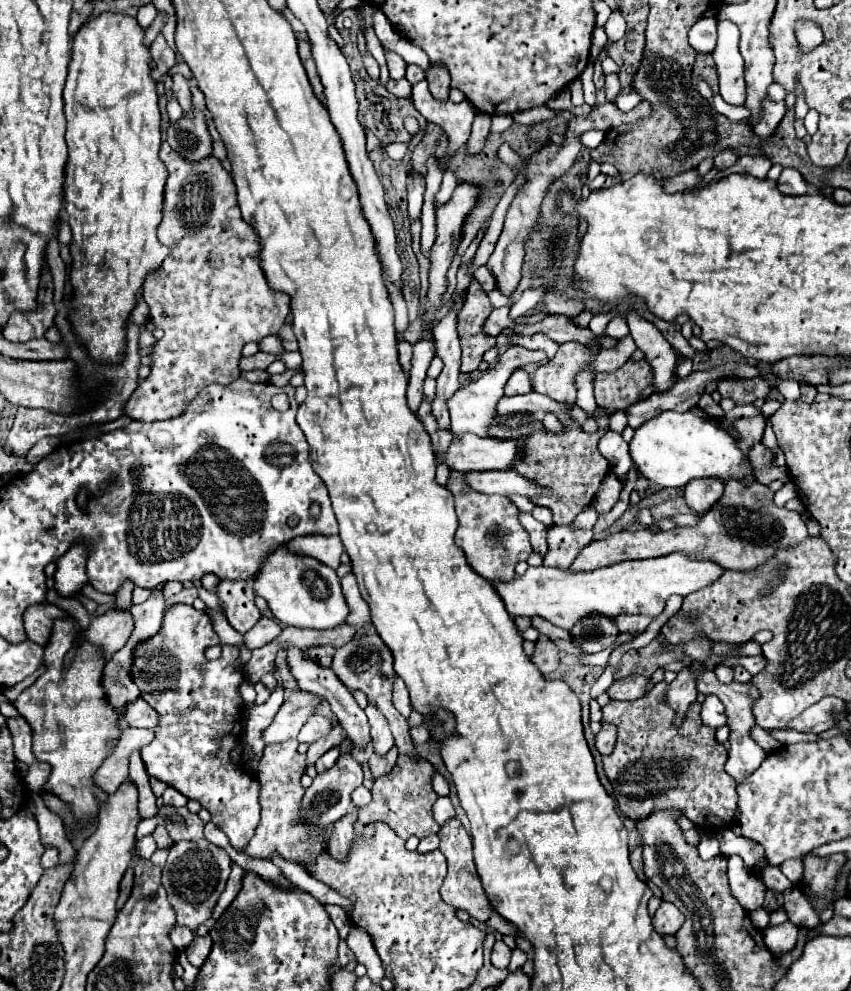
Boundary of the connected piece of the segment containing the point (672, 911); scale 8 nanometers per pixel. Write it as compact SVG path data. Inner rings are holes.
M661 902L659 910L653 916L653 930L661 936L675 936L675 932L683 926L683 914L669 902Z

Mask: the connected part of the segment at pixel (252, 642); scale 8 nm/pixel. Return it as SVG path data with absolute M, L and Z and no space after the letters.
M263 616L263 618L257 622L257 626L251 628L251 630L245 634L245 644L247 644L251 650L261 648L261 646L269 644L271 640L275 640L275 638L281 634L281 630L283 630L283 628L281 628L275 620Z

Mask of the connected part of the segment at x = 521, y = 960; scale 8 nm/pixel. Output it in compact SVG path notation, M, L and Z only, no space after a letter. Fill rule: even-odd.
M515 948L512 951L511 960L507 969L509 972L514 972L517 969L522 968L526 961L527 961L527 954L522 950L520 950L519 948Z

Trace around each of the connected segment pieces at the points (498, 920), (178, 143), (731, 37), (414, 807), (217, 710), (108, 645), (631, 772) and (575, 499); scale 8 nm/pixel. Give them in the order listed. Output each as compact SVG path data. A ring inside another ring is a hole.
M457 818L449 820L449 822L441 828L439 838L441 838L439 850L445 854L447 864L449 864L447 878L445 878L443 886L441 886L441 898L443 898L447 904L455 906L455 908L467 910L473 918L485 922L489 928L495 928L495 930L501 932L501 934L511 934L511 936L513 936L513 934L517 932L515 926L511 926L511 924L509 924L507 920L503 920L497 912L493 912L493 908L491 908L491 904L489 904L489 900L487 900L487 896L485 896L485 892L483 892L481 878L479 878L479 874L477 874L477 870L475 870L475 862L473 862L471 838L469 838L469 834L465 832L465 828L461 826L461 822L459 822Z
M191 88L193 104L189 112L183 112L181 120L171 122L167 128L167 144L183 154L191 162L199 162L211 156L211 136L205 124L205 98L199 88Z
M717 20L717 46L713 60L719 74L719 94L727 104L743 106L747 96L743 80L743 56L739 52L739 28L731 22Z
M395 768L375 780L373 788L371 788L371 796L373 800L359 810L359 822L383 822L387 826L391 826L393 832L397 832L399 838L407 840L409 836L417 836L417 838L425 838L429 834L437 834L439 826L433 820L433 802L437 800L435 790L431 788L431 780L399 780L395 778Z
M173 604L165 610L161 632L135 648L131 674L135 676L135 684L141 690L141 698L151 704L151 708L155 708L159 714L159 724L153 728L155 738L149 746L141 748L141 760L151 778L169 784L183 796L197 800L205 810L209 810L211 822L227 834L231 846L237 852L243 852L245 844L251 840L259 824L261 784L257 776L247 768L247 764L235 764L231 760L231 752L237 746L237 739L242 733L243 698L239 694L239 686L245 682L245 676L241 670L239 648L235 646L221 646L221 656L217 660L205 658L205 650L217 644L219 636L215 634L207 612L197 612L193 606L187 604Z
M111 608L101 616L95 616L91 620L91 626L83 632L83 638L89 640L95 646L101 646L103 652L109 656L127 644L127 636L131 636L133 620L131 610L117 610Z
M659 682L647 696L635 702L609 702L603 720L617 726L615 750L603 758L605 774L613 786L619 810L633 822L645 820L651 812L675 808L705 834L737 824L737 792L725 772L727 748L715 740L715 730L701 724L699 702L687 712L681 728L673 726L675 711L665 703L667 682ZM671 776L675 782L671 786Z
M605 416L603 420L597 420L597 426L599 430L595 434L587 434L579 426L565 426L561 434L541 428L523 442L523 450L529 452L529 456L525 456L523 462L519 460L513 470L521 476L527 476L529 480L535 480L535 484L551 490L543 492L543 496L533 496L529 500L535 506L549 508L553 512L553 524L569 524L583 508L587 508L593 502L601 480L605 478L605 474L609 474L609 462L601 456L597 448L599 438L609 428L609 418Z

